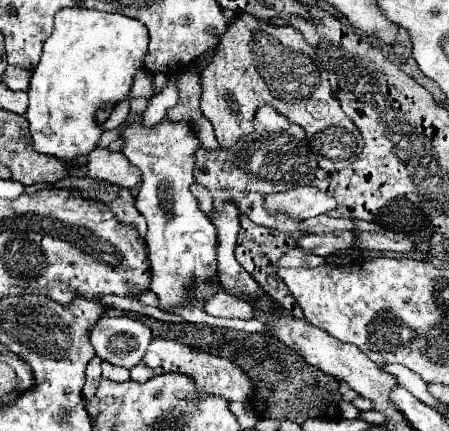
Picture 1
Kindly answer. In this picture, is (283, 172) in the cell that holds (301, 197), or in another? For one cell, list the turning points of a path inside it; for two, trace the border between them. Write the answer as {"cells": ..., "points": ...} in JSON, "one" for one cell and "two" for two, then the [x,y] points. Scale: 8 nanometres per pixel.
{"cells":"two","points":[[313,185],[296,187],[292,190],[285,190],[284,192],[279,193],[266,193],[266,195]]}

